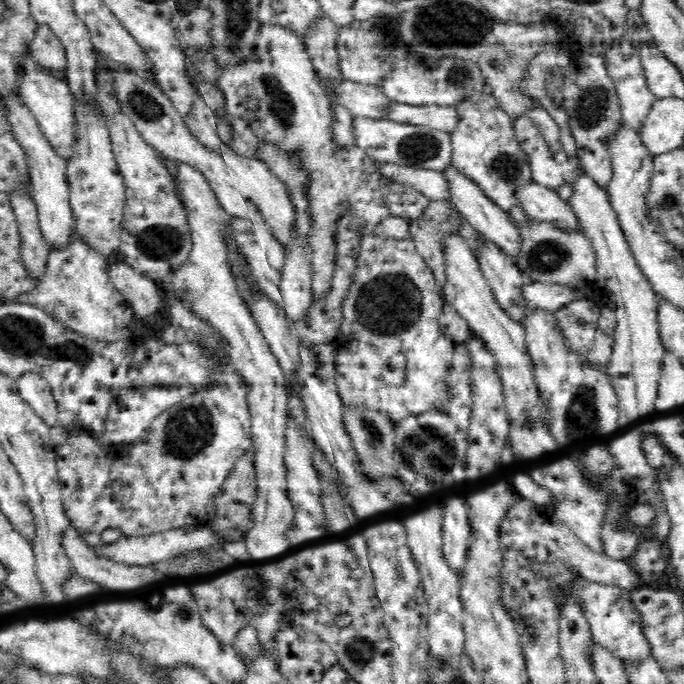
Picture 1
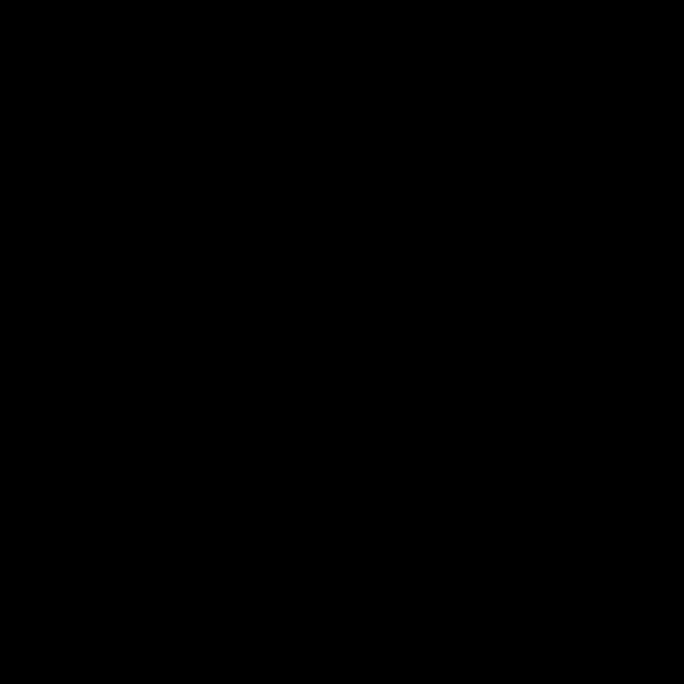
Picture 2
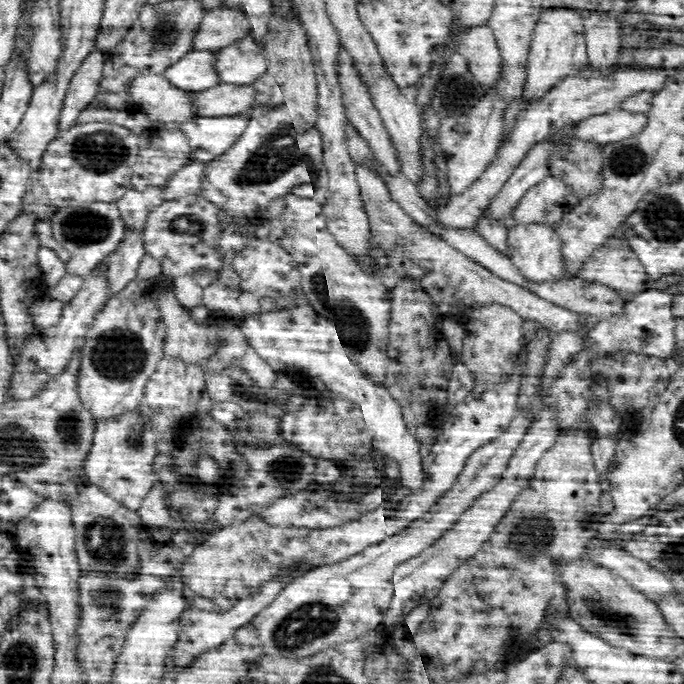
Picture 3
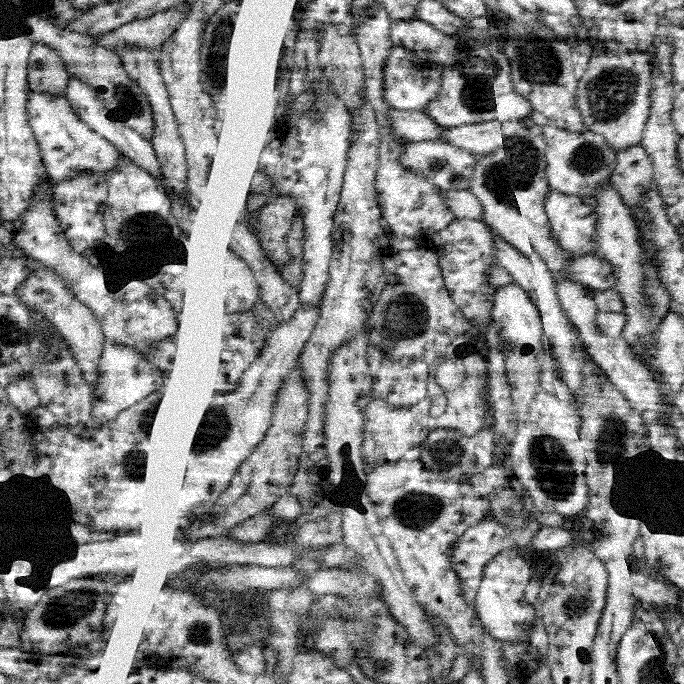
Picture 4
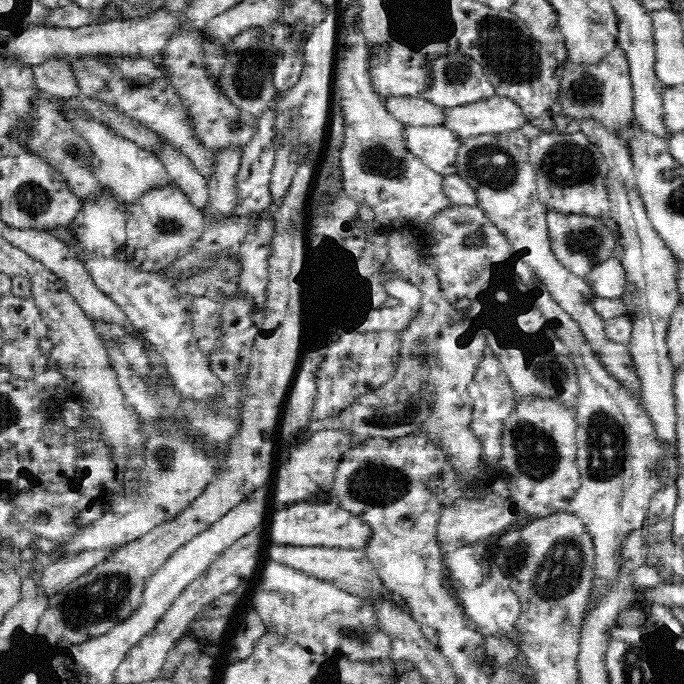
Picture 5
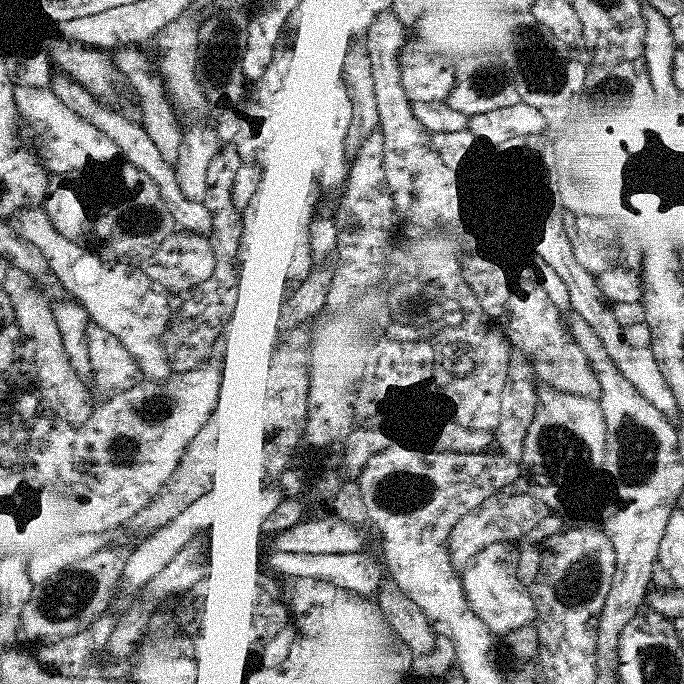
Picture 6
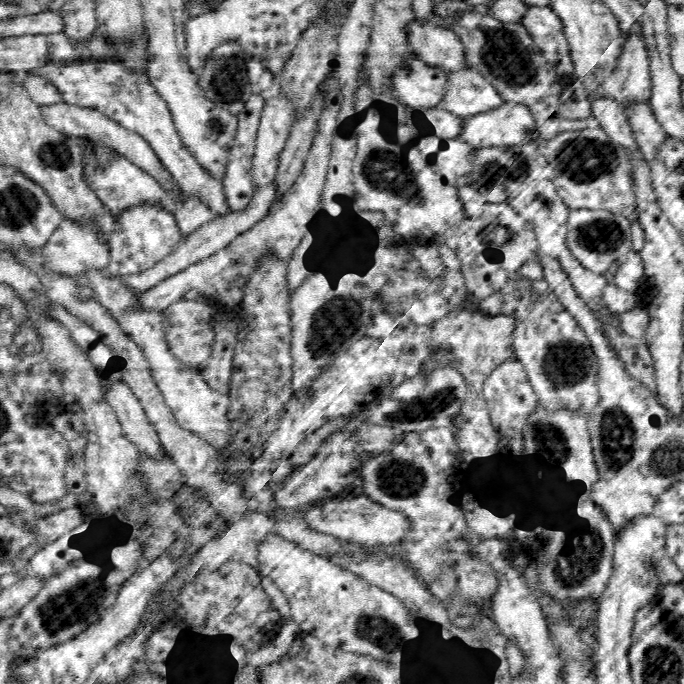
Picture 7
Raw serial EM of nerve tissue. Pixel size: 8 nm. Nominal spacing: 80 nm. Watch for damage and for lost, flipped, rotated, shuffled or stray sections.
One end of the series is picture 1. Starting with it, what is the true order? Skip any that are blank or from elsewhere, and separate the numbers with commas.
1, 4, 6, 5, 7, 3

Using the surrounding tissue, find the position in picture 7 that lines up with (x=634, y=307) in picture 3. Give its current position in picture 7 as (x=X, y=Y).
(x=46, y=299)

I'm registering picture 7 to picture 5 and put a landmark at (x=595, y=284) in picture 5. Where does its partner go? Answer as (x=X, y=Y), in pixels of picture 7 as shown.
(x=610, y=278)

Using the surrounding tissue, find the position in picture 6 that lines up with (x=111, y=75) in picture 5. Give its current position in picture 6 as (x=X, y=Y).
(x=80, y=69)

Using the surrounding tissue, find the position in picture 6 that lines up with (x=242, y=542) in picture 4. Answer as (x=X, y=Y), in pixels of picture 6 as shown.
(x=202, y=522)

